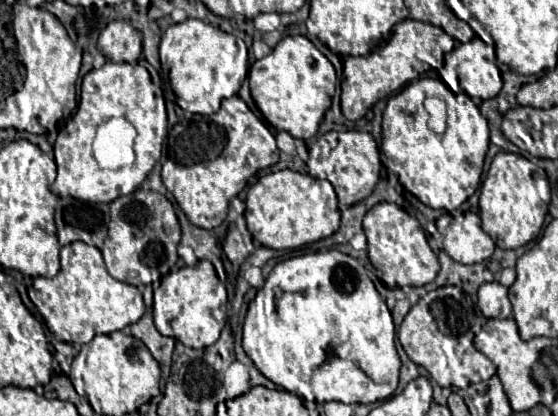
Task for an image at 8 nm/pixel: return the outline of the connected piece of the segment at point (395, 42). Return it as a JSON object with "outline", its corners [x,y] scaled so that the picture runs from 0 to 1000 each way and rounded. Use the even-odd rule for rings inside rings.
{"outline":[[[722,48],[704,63],[697,101],[665,125],[661,135],[625,135],[615,149],[615,197],[611,197],[611,264],[625,288],[643,288],[654,269],[679,240],[701,231],[729,197],[751,188],[765,168],[783,168],[794,159],[794,135],[812,120],[812,91],[790,67],[747,48]]]}

